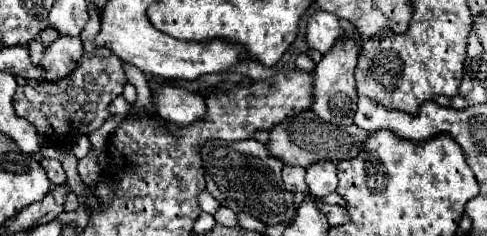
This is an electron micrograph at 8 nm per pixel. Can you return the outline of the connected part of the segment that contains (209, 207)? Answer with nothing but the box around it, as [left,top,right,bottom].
[198,191,218,215]

